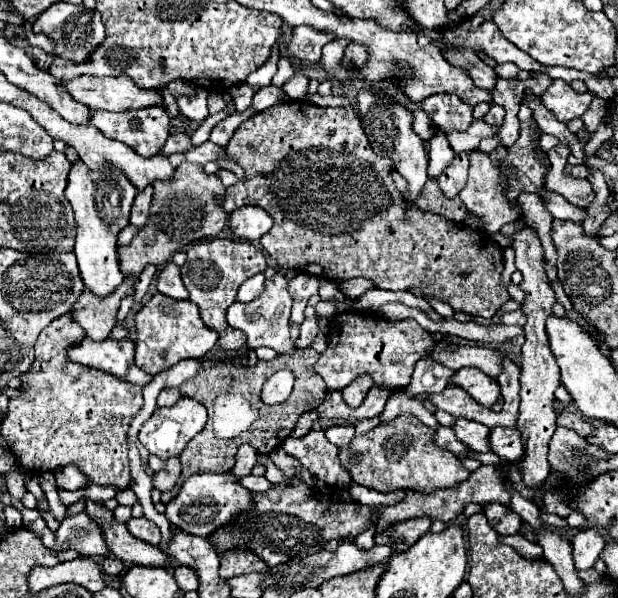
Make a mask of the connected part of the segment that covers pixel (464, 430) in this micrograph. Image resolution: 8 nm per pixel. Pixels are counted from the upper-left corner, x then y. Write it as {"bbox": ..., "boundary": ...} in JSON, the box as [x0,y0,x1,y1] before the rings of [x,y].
{"bbox":[453,418,491,452],"boundary":[[[457,418],[455,426],[453,426],[457,438],[473,452],[491,452],[489,448],[489,432],[491,428],[485,428],[479,422],[473,420],[465,420],[465,418]]]}

